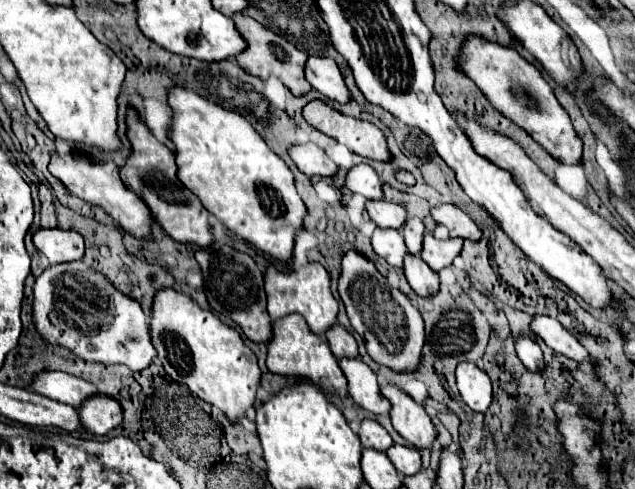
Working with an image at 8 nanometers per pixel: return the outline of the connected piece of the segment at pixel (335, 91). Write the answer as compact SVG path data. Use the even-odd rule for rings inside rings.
M309 56L307 64L305 64L305 78L315 90L319 90L321 94L325 94L331 100L347 102L351 98L333 58Z

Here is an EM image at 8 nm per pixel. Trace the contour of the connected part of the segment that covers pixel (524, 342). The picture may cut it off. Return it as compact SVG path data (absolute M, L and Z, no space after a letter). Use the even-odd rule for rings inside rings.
M519 336L517 338L517 356L519 360L525 364L527 370L531 372L539 372L545 368L545 362L543 362L543 352L539 348L539 344L531 338L525 338L525 336Z

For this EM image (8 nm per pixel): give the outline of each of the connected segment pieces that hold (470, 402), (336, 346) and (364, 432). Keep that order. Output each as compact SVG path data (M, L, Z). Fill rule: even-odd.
M461 362L457 366L457 388L465 404L475 412L487 412L491 406L491 382L489 376L471 362Z
M335 324L335 328L327 330L327 342L331 346L331 352L337 358L359 358L355 338L345 328L341 328L339 324Z
M363 420L361 422L359 438L361 438L361 444L365 448L373 448L379 452L387 452L387 448L393 444L393 438L389 436L389 432L375 420Z

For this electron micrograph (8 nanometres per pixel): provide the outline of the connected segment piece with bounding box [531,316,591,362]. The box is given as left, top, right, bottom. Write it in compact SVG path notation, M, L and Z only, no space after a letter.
M533 316L531 320L531 330L543 338L543 342L553 348L555 352L575 360L575 362L581 362L581 360L589 360L589 354L587 350L575 340L575 336L571 332L567 332L555 318L549 318L549 316Z

